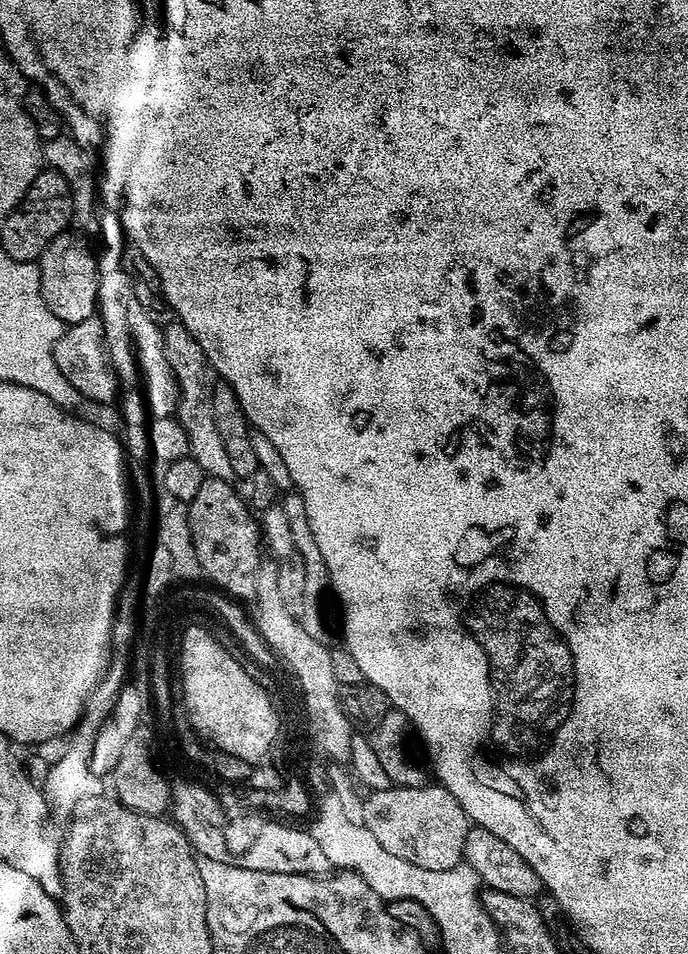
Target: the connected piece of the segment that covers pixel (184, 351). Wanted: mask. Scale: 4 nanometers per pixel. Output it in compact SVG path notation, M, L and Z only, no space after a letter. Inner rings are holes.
M179 322L169 323L163 331L165 351L180 381L182 393L179 395L178 419L187 433L190 434L191 457L209 477L231 481L236 476L236 471L232 465L230 454L222 442L222 434L218 434L218 426L212 413L213 401L210 399L210 388L208 392L207 380L209 357L206 355L205 345Z

